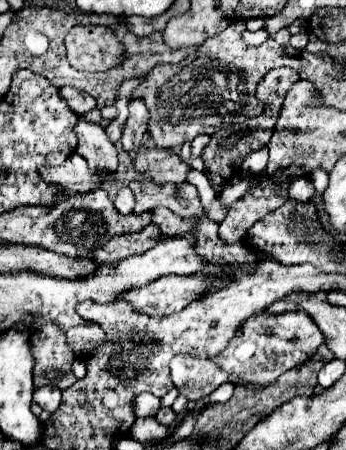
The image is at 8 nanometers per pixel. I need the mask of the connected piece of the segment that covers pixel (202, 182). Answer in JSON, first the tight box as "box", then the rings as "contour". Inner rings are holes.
{"box":[187,169,217,205],"contour":[[[191,169],[191,171],[187,171],[187,181],[197,187],[199,195],[203,197],[203,205],[211,205],[211,201],[215,199],[217,193],[215,193],[215,189],[211,187],[209,179],[205,177],[205,173],[203,173],[203,171],[197,171],[197,169]]]}

